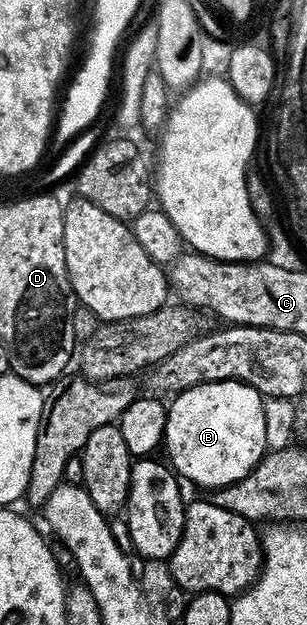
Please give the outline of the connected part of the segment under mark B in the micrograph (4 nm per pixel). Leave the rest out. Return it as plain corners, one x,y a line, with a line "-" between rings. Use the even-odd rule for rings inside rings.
220,381
176,394
168,406
163,446
164,452
169,452
168,464
186,482
194,481
205,489
220,491
238,485
253,474
270,448
265,405
260,391
241,381

